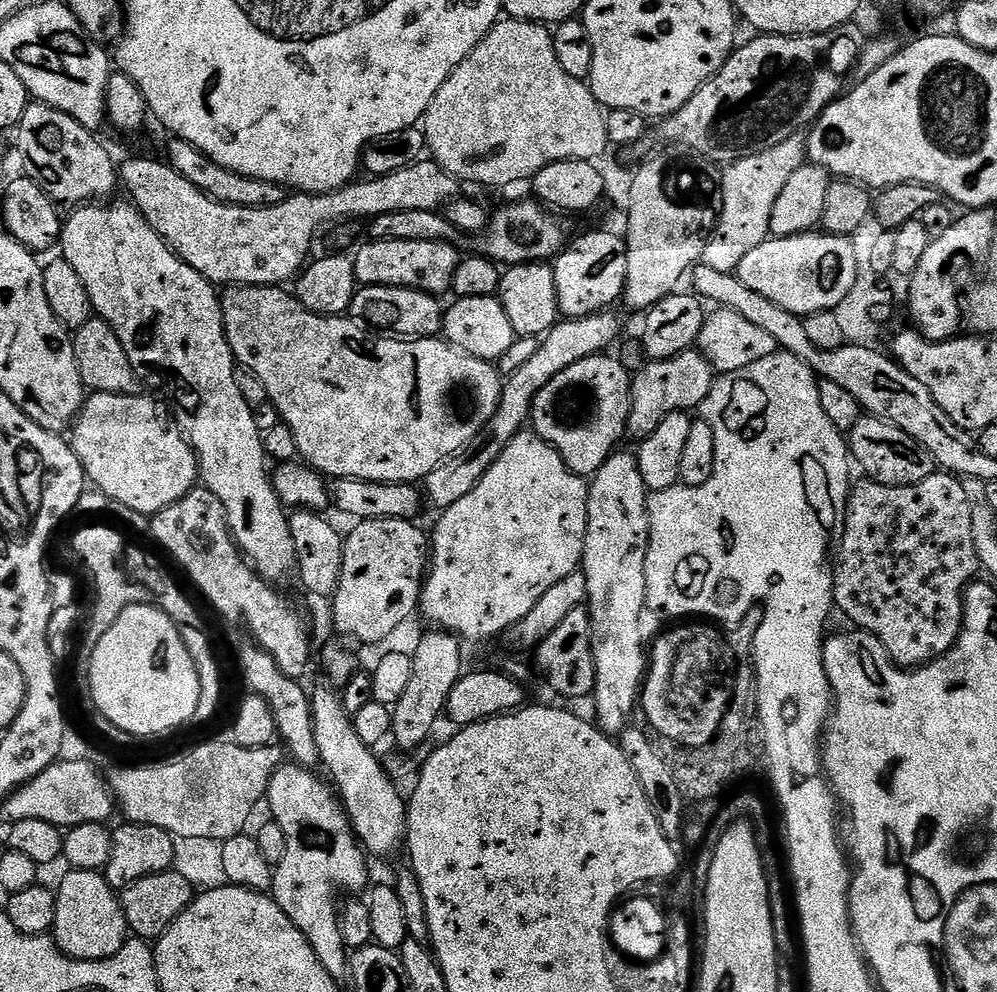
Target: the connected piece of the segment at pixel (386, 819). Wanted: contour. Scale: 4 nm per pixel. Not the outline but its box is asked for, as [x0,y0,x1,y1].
[310,687,408,857]

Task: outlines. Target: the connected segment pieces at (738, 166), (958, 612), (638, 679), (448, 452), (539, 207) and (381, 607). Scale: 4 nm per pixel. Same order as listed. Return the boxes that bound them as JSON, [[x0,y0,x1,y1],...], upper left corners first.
[[703,134,806,272],[832,470,981,670],[582,450,650,737],[220,286,504,484],[479,199,566,266],[331,518,430,644]]

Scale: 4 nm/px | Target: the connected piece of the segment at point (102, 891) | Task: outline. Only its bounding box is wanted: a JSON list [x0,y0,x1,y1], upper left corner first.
[54,870,130,960]

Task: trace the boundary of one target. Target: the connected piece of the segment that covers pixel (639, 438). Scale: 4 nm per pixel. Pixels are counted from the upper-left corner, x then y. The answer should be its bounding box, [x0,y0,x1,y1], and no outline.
[627,350,714,442]

